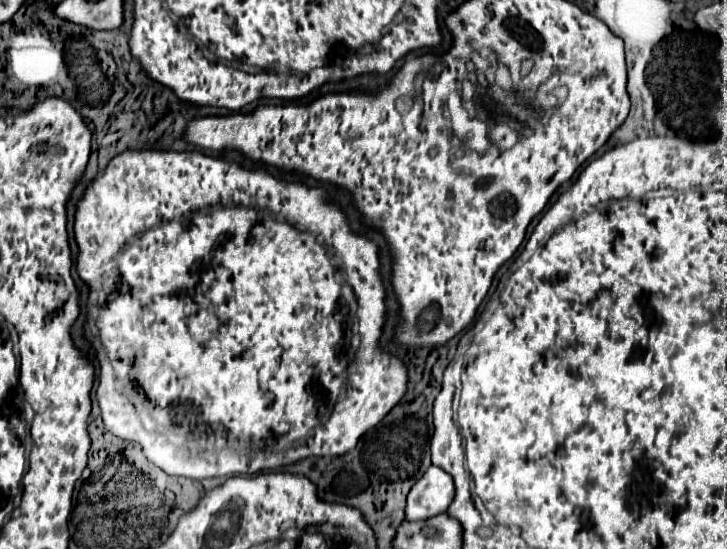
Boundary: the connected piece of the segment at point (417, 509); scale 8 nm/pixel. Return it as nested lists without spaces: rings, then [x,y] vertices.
[[[430,467],[422,481],[414,485],[408,493],[406,505],[406,521],[420,521],[440,513],[446,513],[450,503],[454,501],[454,483],[452,477],[438,467]]]

